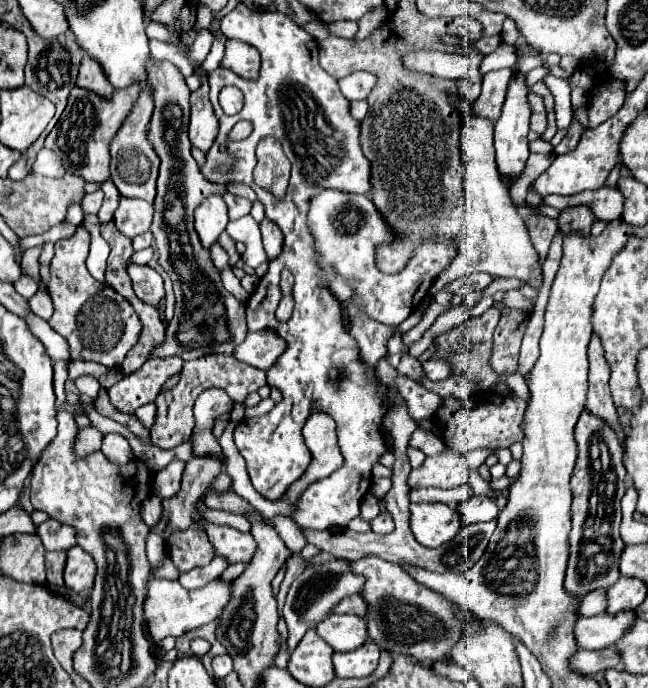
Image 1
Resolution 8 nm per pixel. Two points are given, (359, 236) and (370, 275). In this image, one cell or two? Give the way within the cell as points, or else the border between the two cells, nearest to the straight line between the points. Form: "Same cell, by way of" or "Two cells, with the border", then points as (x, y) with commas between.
Same cell, by way of (360, 255), (366, 275)

